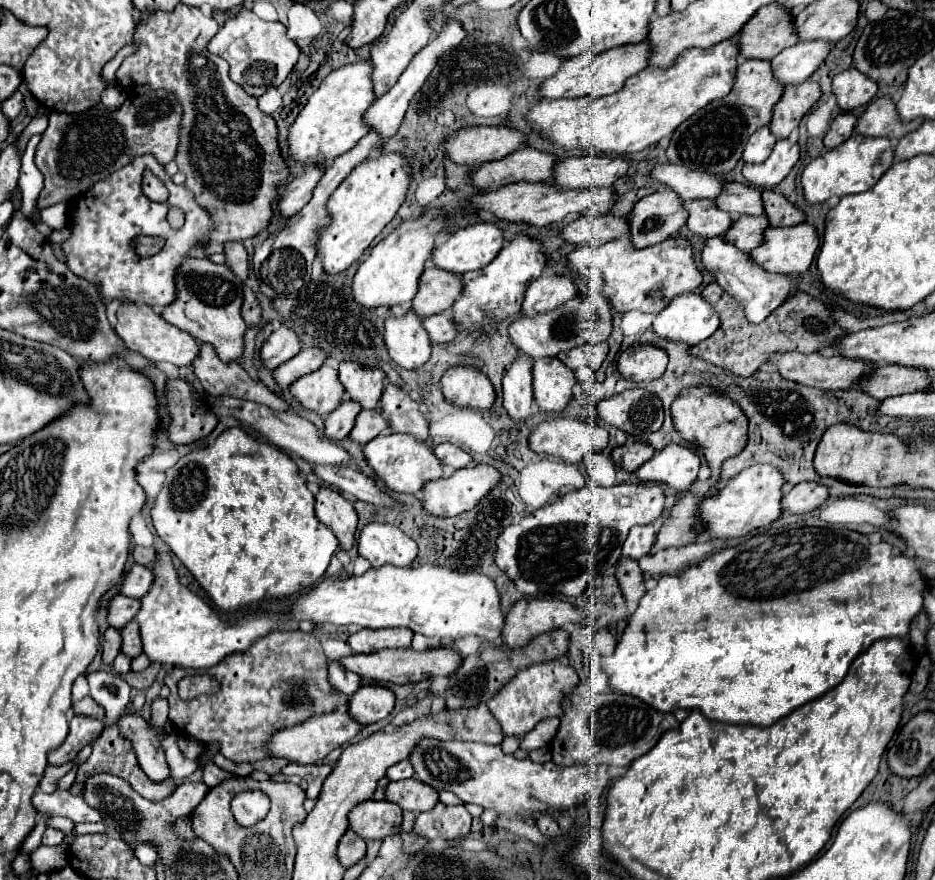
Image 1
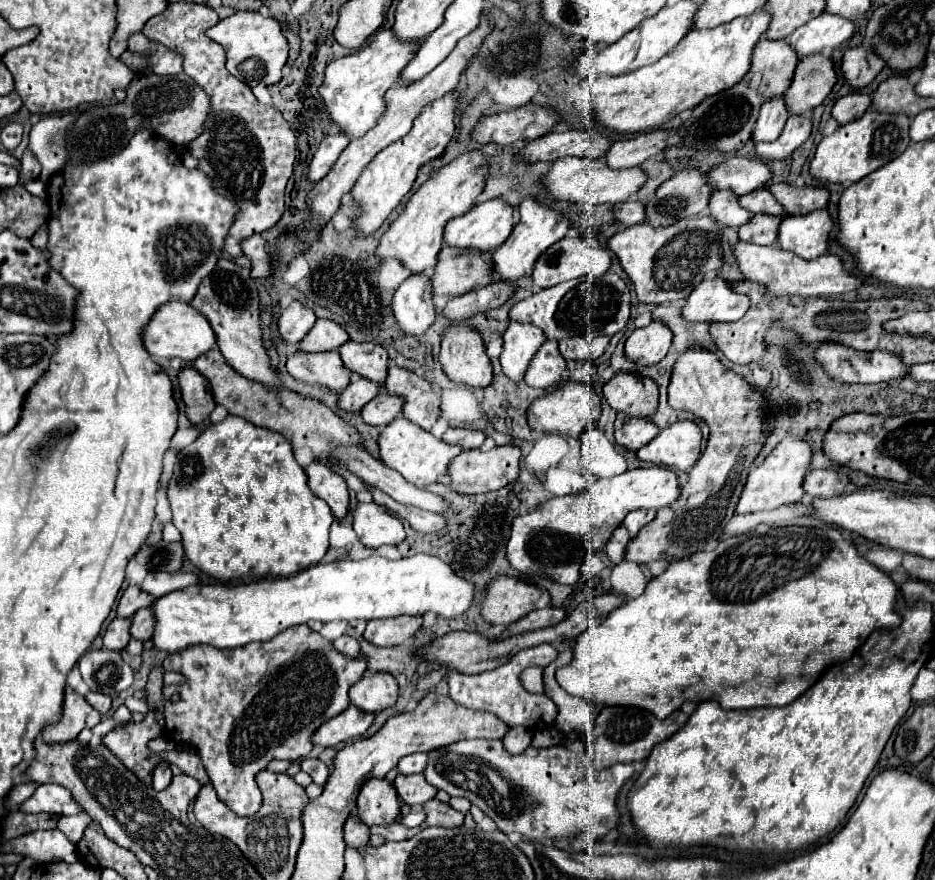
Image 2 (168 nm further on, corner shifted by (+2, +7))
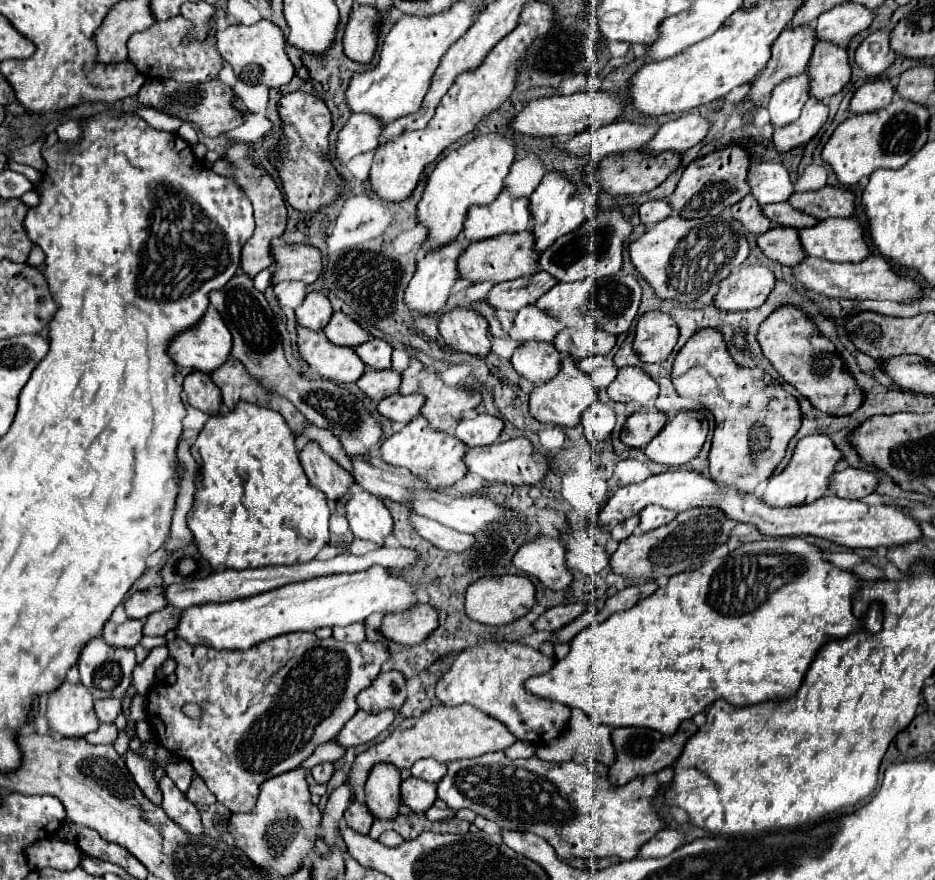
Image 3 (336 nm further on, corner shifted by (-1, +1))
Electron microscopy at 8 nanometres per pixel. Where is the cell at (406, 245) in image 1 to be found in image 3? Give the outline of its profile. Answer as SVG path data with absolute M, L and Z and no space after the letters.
M482 135L448 153L436 165L436 169L428 177L416 211L418 225L424 225L428 229L428 237L422 247L424 253L436 251L458 237L458 233L462 231L462 219L466 217L470 205L486 205L498 197L514 155L516 151L510 139L504 139L502 135Z

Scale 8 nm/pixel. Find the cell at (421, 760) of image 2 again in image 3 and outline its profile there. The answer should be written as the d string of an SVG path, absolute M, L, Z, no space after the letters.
M420 759L412 765L412 777L430 781L430 783L438 783L442 779L442 775L446 773L446 765L438 763L434 759Z

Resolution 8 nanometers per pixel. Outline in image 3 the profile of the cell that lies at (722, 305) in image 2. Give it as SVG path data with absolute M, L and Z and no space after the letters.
M742 265L720 281L714 307L720 311L758 309L774 289L774 273L762 265Z

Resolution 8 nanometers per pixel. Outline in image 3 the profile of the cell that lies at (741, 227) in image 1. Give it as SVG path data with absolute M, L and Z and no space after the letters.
M776 225L770 231L758 235L756 243L766 257L770 257L782 265L788 265L788 267L798 263L798 259L806 257L806 255L802 255L802 247L798 243L798 233L792 227Z

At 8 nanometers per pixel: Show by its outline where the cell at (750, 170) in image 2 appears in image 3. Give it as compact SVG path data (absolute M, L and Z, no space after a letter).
M752 163L746 183L750 187L750 195L754 195L760 205L788 201L794 193L788 171L780 163Z

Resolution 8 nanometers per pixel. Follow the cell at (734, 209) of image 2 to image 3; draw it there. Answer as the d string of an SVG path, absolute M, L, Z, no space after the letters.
M746 195L742 201L730 207L730 213L736 221L740 221L750 233L764 233L772 227L772 223L760 213L760 205L752 195Z

